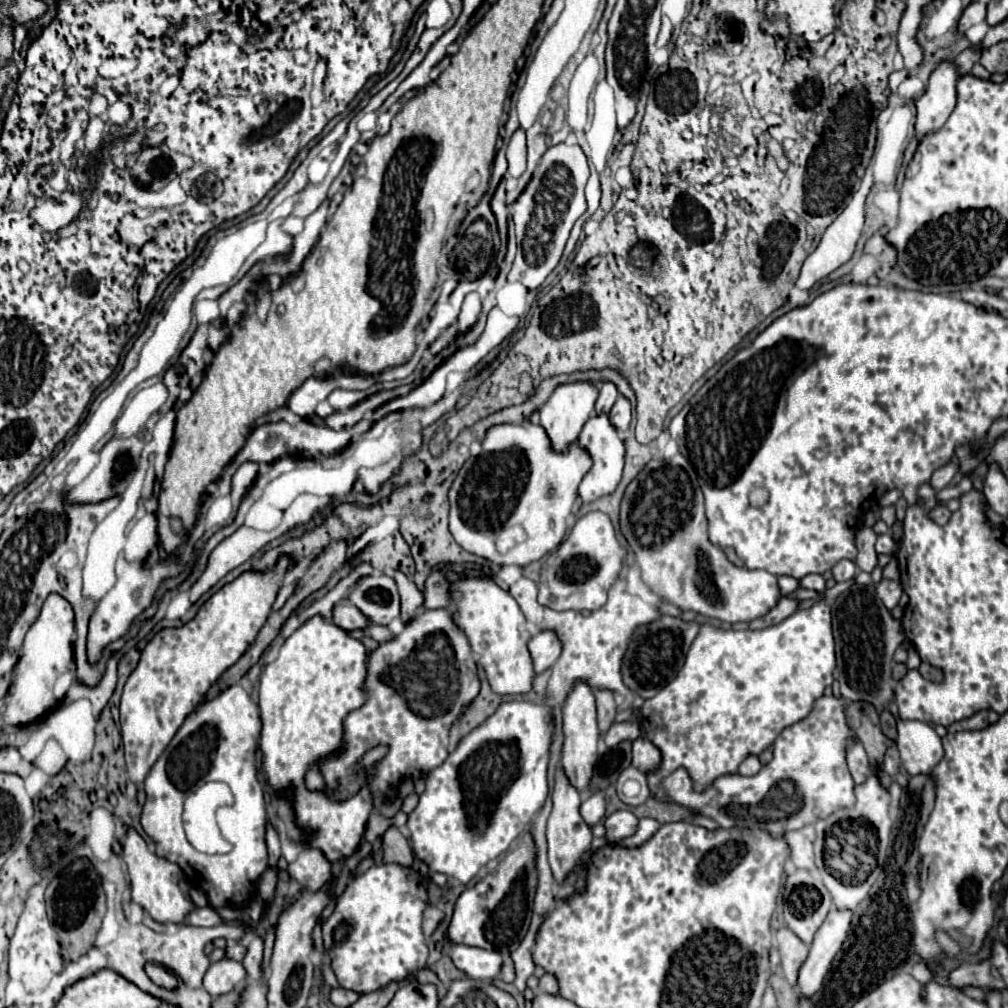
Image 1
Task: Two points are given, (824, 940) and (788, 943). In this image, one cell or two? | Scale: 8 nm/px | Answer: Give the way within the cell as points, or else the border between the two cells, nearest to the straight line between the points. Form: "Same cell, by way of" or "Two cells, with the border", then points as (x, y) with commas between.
Two cells, with the border (797, 989), (798, 972), (801, 968), (801, 965), (807, 960), (809, 947)

